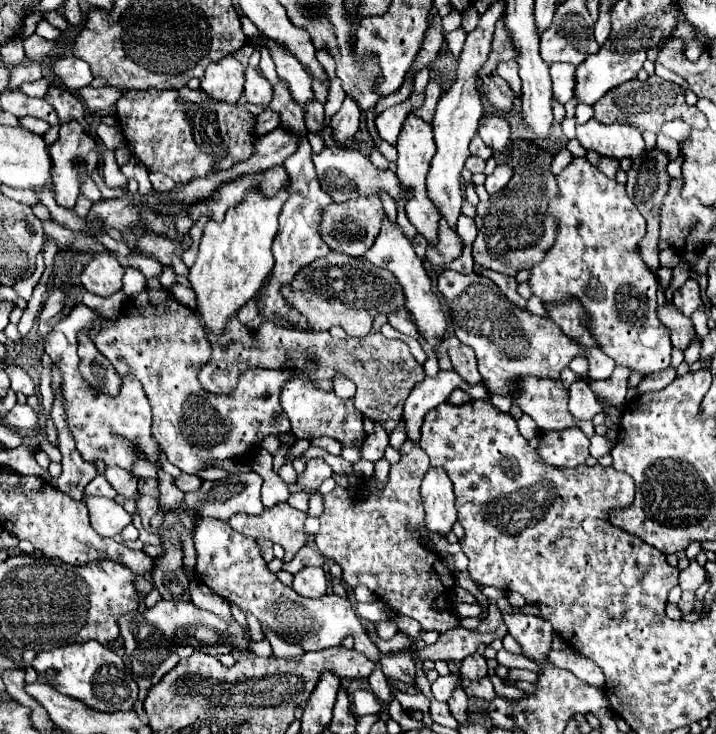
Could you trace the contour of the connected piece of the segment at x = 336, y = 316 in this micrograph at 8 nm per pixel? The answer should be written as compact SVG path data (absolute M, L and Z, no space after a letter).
M329 252L325 258L317 258L313 264L303 266L289 284L281 286L281 296L289 308L307 318L315 332L341 326L349 336L357 338L369 334L375 316L391 314L405 304L401 284L389 270L339 252Z

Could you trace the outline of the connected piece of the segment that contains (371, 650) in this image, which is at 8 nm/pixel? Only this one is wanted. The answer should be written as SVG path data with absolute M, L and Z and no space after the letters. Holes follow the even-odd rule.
M211 516L193 518L193 542L197 550L195 572L203 584L207 584L215 594L229 600L243 614L253 614L261 626L277 632L285 642L301 646L305 652L338 646L347 636L355 638L355 650L363 652L369 660L377 662L379 650L369 640L361 626L359 616L351 608L347 598L337 594L323 598L299 596L291 586L285 586L267 566L257 546L257 540L235 532L225 520L215 520ZM299 608L303 614L299 616ZM303 618L303 622L299 622Z

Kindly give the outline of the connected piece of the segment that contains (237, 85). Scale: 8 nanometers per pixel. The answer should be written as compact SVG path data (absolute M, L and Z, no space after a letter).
M225 56L225 60L209 64L201 80L201 88L213 100L229 104L235 104L241 98L243 84L245 84L245 68L233 56Z

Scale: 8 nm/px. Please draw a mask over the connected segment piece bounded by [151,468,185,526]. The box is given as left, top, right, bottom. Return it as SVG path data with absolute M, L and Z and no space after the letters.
M157 468L157 482L159 482L159 512L151 518L151 526L159 526L161 524L161 514L165 508L179 508L185 492L181 492L175 484L175 478L169 476L163 468Z

